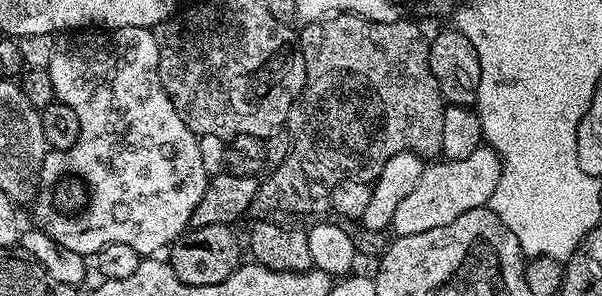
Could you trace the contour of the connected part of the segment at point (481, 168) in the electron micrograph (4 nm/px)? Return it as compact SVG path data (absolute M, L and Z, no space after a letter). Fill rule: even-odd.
M489 146L472 150L468 158L459 160L439 159L423 167L420 182L400 202L396 214L392 214L390 228L395 237L408 234L424 234L424 230L436 230L436 226L448 226L460 214L468 214L468 210L485 208L490 203L496 182L500 182L502 160L497 152Z

